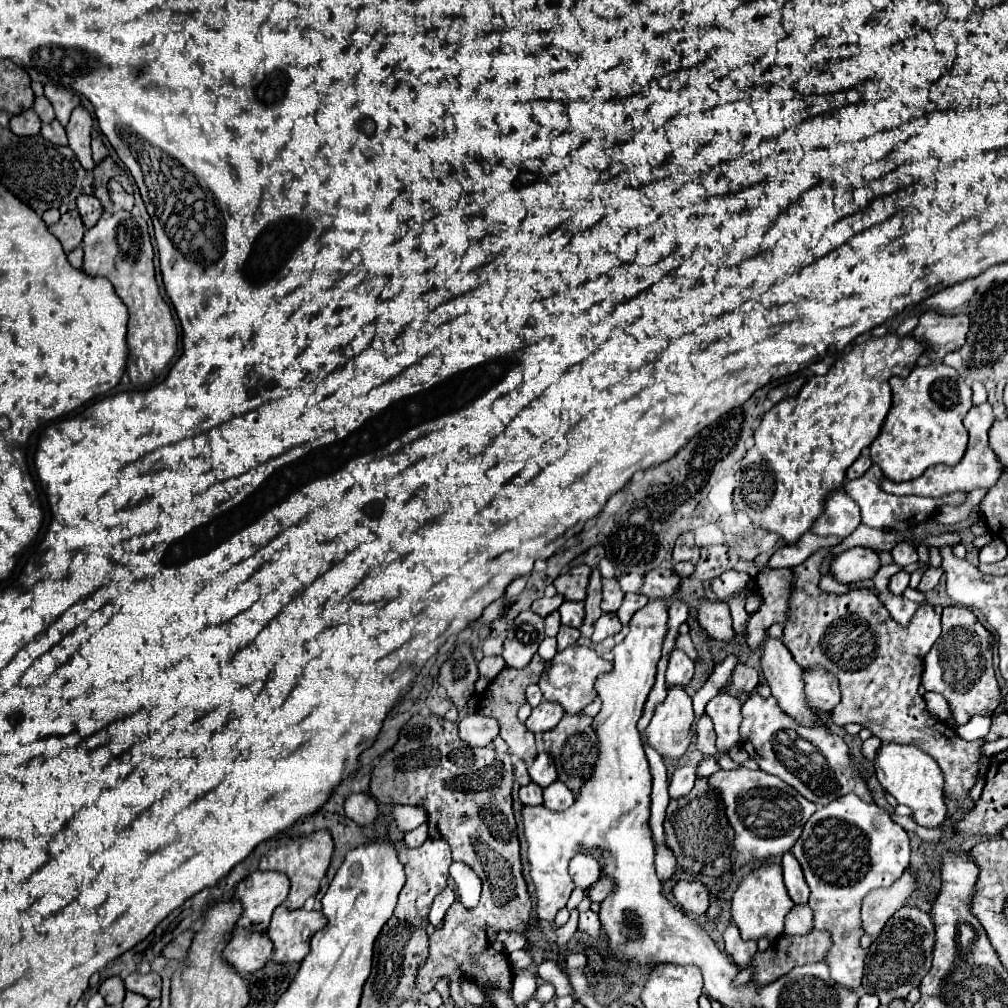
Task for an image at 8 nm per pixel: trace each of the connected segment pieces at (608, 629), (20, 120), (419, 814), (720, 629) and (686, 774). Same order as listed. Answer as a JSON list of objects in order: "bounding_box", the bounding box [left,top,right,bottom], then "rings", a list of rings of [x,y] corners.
[{"bounding_box":[592,613,622,643],"rings":[[[602,613],[602,617],[594,623],[594,633],[592,633],[592,641],[600,643],[602,639],[616,635],[622,629],[618,615],[616,613]]]},{"bounding_box":[10,109,42,137],"rings":[[[28,109],[28,111],[20,113],[20,115],[10,117],[10,131],[14,131],[16,135],[22,135],[22,137],[38,135],[40,127],[42,127],[42,121],[40,121],[40,117],[32,109]]]},{"bounding_box":[392,805,426,831],"rings":[[[396,805],[392,815],[394,815],[394,821],[396,821],[398,829],[402,829],[402,831],[412,831],[414,827],[426,823],[426,809],[424,807]]]},{"bounding_box":[698,599,736,641],"rings":[[[698,599],[698,623],[706,629],[710,639],[732,641],[736,637],[732,629],[732,617],[722,601]]]},{"bounding_box":[668,766,695,797],"rings":[[[684,766],[674,771],[670,785],[668,785],[668,793],[670,797],[680,797],[687,795],[695,783],[695,768],[692,766]]]}]

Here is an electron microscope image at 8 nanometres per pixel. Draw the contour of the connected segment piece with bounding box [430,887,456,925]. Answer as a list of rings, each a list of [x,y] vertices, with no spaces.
[[[446,887],[442,893],[438,893],[436,897],[434,897],[434,903],[432,903],[432,911],[430,911],[430,923],[432,925],[438,925],[442,919],[444,919],[444,915],[446,915],[446,911],[450,909],[450,905],[454,903],[454,891],[450,889],[450,887]]]

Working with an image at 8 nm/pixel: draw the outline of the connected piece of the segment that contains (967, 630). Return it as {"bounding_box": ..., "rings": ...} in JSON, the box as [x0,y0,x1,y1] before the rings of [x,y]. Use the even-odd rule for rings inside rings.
{"bounding_box":[922,607,1002,725],"rings":[[[944,607],[942,611],[942,635],[934,643],[932,651],[926,655],[924,661],[924,675],[922,685],[926,691],[940,693],[948,699],[950,709],[954,713],[956,725],[966,725],[974,715],[992,715],[994,709],[1000,705],[1002,695],[992,667],[992,633],[982,627],[976,615],[966,607]]]}

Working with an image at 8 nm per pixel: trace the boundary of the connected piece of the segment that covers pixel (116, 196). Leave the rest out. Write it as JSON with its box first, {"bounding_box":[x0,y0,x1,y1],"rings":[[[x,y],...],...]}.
{"bounding_box":[108,179,135,211],"rings":[[[112,179],[112,181],[108,183],[108,191],[110,191],[110,197],[112,197],[116,209],[123,209],[126,211],[131,211],[133,209],[135,204],[133,195],[126,193],[118,181]]]}

